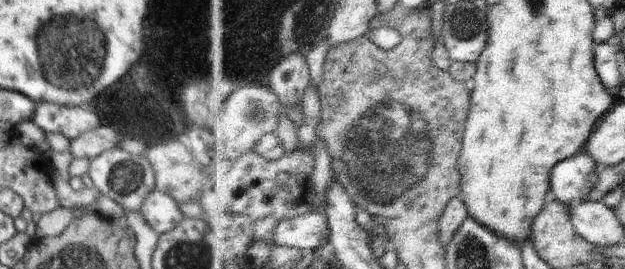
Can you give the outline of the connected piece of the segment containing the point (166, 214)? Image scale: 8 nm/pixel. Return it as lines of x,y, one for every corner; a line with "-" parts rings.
154,189
146,196
140,213
155,232
163,234
174,229
184,219
178,205
169,193

